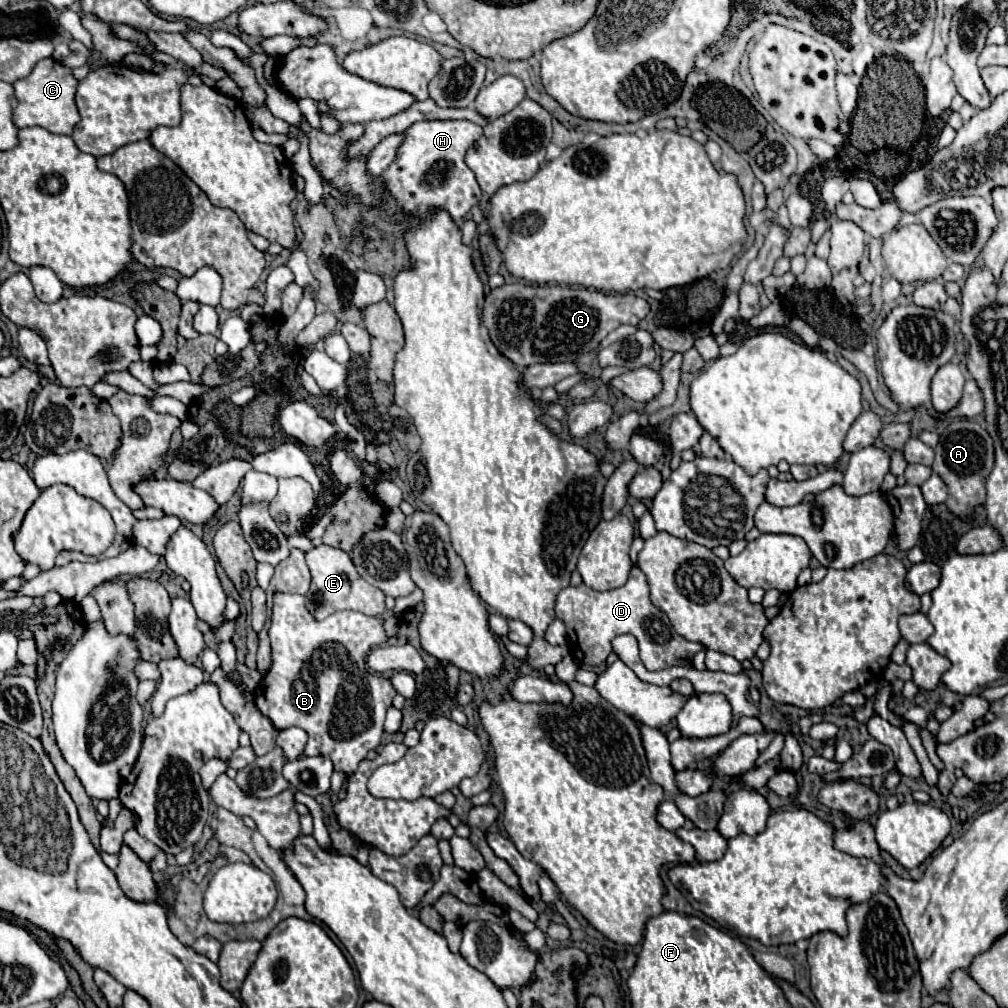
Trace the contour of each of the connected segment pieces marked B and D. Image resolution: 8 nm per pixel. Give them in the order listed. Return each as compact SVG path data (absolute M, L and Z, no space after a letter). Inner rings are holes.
M276 593L272 607L272 625L268 629L272 641L272 667L262 677L258 689L254 691L254 703L262 715L266 715L276 729L286 729L290 725L300 725L308 733L306 755L322 755L334 763L334 771L352 773L358 763L366 759L368 751L376 749L384 733L384 717L396 689L390 679L378 679L378 675L366 669L368 653L386 643L386 633L376 617L368 617L356 611L336 611L324 621L316 621L304 605L302 595Z
M632 567L630 577L622 587L610 591L594 591L586 585L562 589L556 603L556 617L566 625L570 635L576 635L576 657L586 667L602 665L612 651L610 641L622 633L632 633L638 639L640 659L646 669L652 671L674 665L692 667L694 655L704 649L700 643L690 643L680 637L670 619L652 605L646 575L638 567Z

